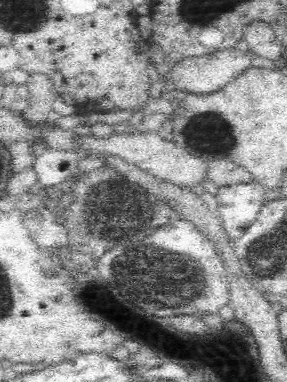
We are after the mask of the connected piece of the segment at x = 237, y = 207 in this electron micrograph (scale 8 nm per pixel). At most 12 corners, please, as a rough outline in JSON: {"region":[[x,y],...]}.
{"region":[[259,183],[221,187],[223,233],[235,241],[265,203]]}

